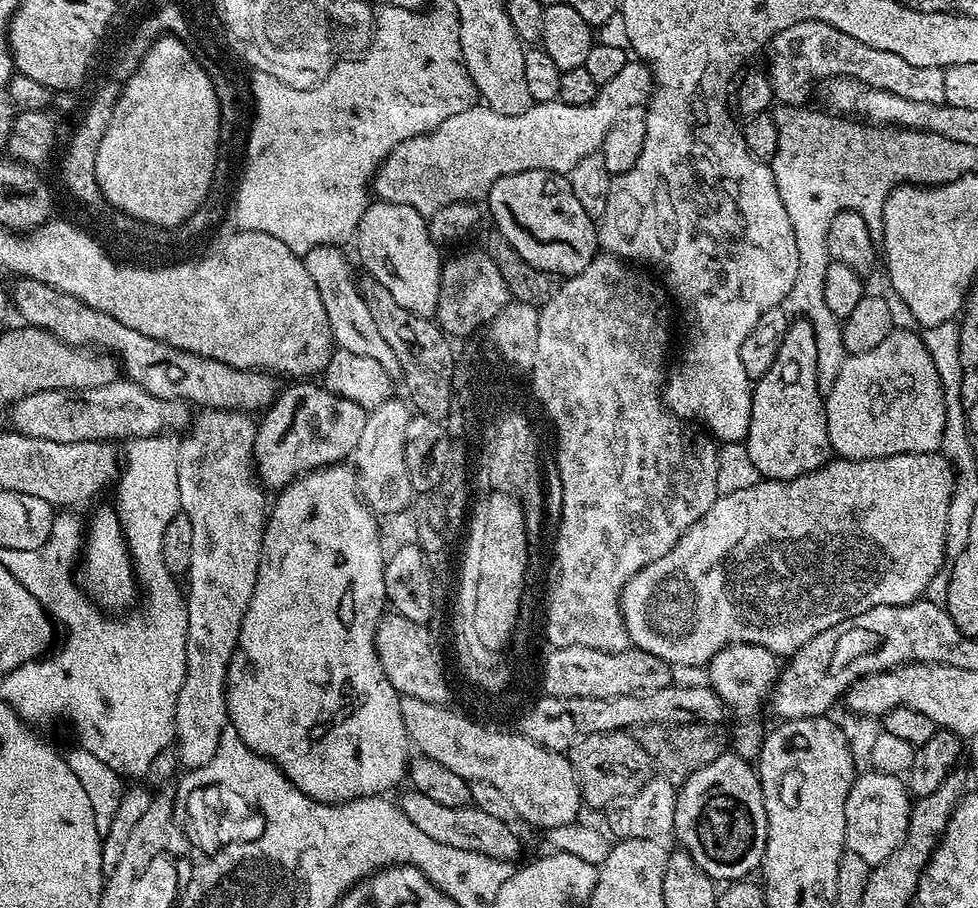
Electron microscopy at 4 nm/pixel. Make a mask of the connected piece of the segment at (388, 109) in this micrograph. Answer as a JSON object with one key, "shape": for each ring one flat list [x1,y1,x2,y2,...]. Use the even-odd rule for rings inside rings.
{"shape":[[448,2,438,5,432,13,428,13,428,10,406,10,402,6,377,7,374,12,372,42,368,49,361,52,358,58,340,61,323,82,312,88,288,88,278,82,278,78,270,78,270,74,265,72,253,71,251,75,256,117,253,118,252,129,248,132,248,157,244,160,244,173,241,174,240,185,236,188,235,227,246,232,270,234,270,238,278,238,278,242,290,246,290,250,301,258,315,248,344,246,347,240,349,243,355,237,358,222,370,203,370,185,380,169,380,163,402,142,433,132,435,128,442,126,442,122,446,122,446,118,462,114,462,110,472,107,478,100,476,87,472,84,462,58,460,22,456,18,456,9]]}

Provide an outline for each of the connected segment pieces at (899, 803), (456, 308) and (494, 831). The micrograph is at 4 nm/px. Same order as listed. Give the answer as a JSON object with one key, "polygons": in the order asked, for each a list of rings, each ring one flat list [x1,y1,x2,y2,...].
{"polygons":[[[864,771,851,786,846,800,845,849,862,858,870,868,882,863,908,836,912,796,899,775]],[[487,251,464,252,453,260,445,259,441,270,441,286,438,290,436,312,452,335,471,337,480,327,491,325,496,315,508,304,510,297,498,266,490,259]],[[408,790,404,797,398,800,400,809,434,842,442,842,442,846,454,846,458,850,470,850,478,854,486,854,495,860,515,861,520,852,520,844,514,833,508,829,509,825,503,820,493,818,491,814,482,814,482,810,474,807,459,808,458,806,438,806,426,794,415,790]]]}

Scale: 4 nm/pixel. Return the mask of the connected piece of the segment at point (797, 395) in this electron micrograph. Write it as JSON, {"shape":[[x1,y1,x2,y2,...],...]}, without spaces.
{"shape":[[796,318,791,321,786,330,786,338,782,338,782,346,778,346,778,358,774,358,774,366,770,366,770,370,766,370,766,374,762,374,760,380,755,381,752,389,752,409,750,410,750,426,748,427,748,435,746,437,746,445,750,454,750,459,754,462,754,466,760,471,761,477,765,480,793,480,802,474,810,474,814,470,818,470,823,464,827,464,833,459,832,443,830,442,830,434,826,426,826,414,824,413,825,397,818,390,818,346,814,343,814,332,810,326,810,322,803,318]]}

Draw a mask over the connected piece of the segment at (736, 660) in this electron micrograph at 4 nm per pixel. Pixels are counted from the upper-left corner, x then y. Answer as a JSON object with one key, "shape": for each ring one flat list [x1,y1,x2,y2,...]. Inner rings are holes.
{"shape":[[731,644,726,646,714,654,714,658,706,666,706,672,708,672,707,683,716,691,718,698,722,698,725,709,729,713,736,712,738,719,750,719,760,712,760,707,765,707,766,701,769,699,772,685,776,682,776,677,780,675,782,671,782,664,779,660,777,653,766,650,762,646,754,646,753,644]]}

